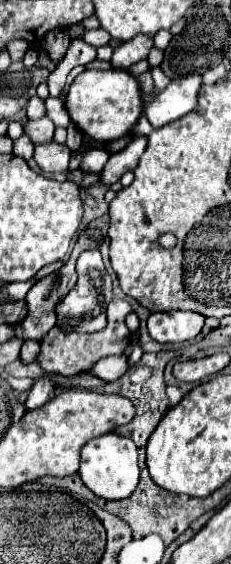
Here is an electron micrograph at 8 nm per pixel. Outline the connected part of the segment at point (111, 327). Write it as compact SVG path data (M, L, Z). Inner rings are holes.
M114 298L112 304L108 304L108 326L94 334L78 334L70 332L64 334L60 328L52 328L48 336L44 336L42 352L38 356L38 364L46 374L60 374L60 376L74 376L84 370L88 370L94 362L98 362L104 356L122 356L126 352L126 346L130 344L130 330L124 324L126 314L132 312L130 304L126 300Z

